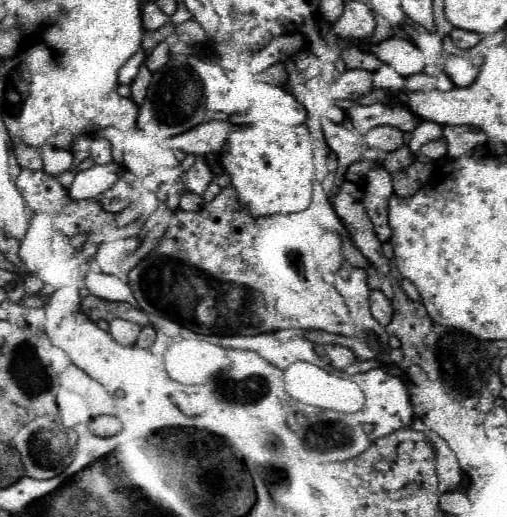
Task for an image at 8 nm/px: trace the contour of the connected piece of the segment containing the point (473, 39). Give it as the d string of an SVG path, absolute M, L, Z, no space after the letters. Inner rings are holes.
M453 28L451 38L453 38L453 44L457 48L473 48L481 40L481 36L477 32L467 32L467 30L461 30L461 28Z

